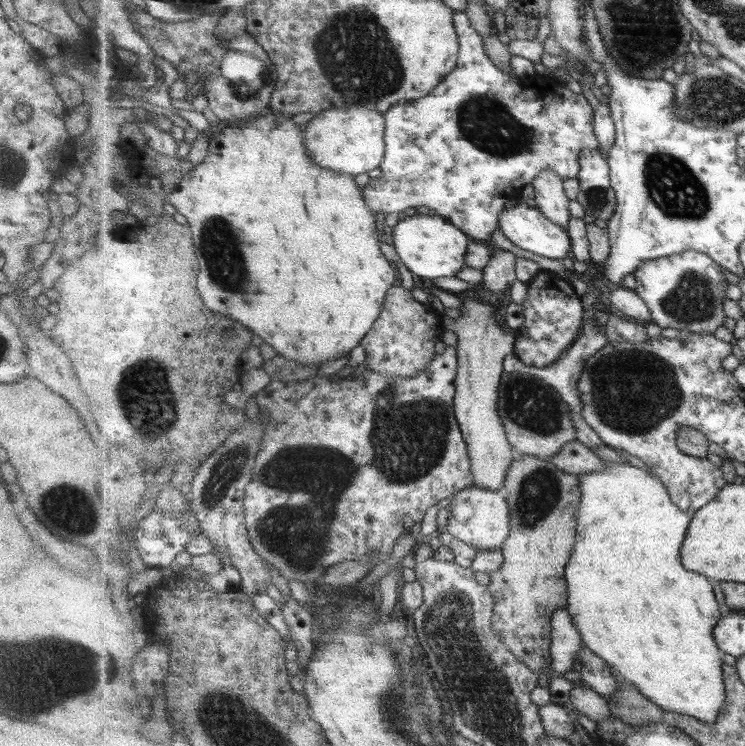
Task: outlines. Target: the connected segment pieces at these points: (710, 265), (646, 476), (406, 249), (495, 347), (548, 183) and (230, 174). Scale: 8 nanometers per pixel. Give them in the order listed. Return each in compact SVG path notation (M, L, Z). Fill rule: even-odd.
M686 250L645 261L634 272L634 278L636 293L650 308L651 322L661 328L676 328L682 333L715 334L727 320L724 308L729 282L723 267L703 251Z
M605 461L605 470L591 472L591 474L579 475L583 500L576 511L577 534L574 553L571 555L566 568L568 582L568 611L573 615L576 627L581 631L584 643L597 656L603 658L608 664L617 670L625 681L631 681L639 687L639 690L657 706L661 706L666 713L691 715L701 722L714 723L717 720L723 706L727 704L726 685L724 681L721 652L714 637L714 628L721 622L726 610L719 602L715 601L713 594L713 581L707 576L686 570L682 562L681 549L683 541L687 538L692 516L680 510L670 498L669 491L664 482L655 477L648 470L641 470L631 464Z
M411 212L392 230L393 236L389 241L416 280L428 278L433 281L436 278L454 277L463 266L466 266L465 257L472 239L465 231L461 231L439 214L428 216Z
M463 300L465 308L461 310L461 318L444 318L444 328L452 330L458 337L458 377L456 378L456 397L454 400L454 411L460 423L460 428L471 458L471 469L474 474L474 486L493 492L504 491L506 472L513 464L513 446L509 443L509 435L501 423L498 411L499 385L501 384L503 371L503 360L505 356L514 352L517 332L512 335L504 325L497 322L497 314L500 311L495 308L495 303L481 302L481 300Z
M543 169L532 182L536 208L568 232L572 214L565 184L566 181L553 169Z
M271 111L263 115L255 115L253 121L222 124L210 139L210 151L205 162L186 173L176 189L166 197L167 201L186 218L188 226L191 226L193 231L196 253L200 262L199 290L203 294L205 304L211 310L231 316L247 328L251 328L257 339L273 346L278 354L289 358L289 361L321 366L328 360L351 354L355 346L362 344L362 340L380 318L387 293L395 284L395 280L399 279L399 272L394 263L385 258L385 254L379 248L379 242L385 239L379 239L379 233L382 232L381 221L377 220L377 216L367 206L364 189L359 188L352 174L323 168L312 160L304 141L305 129L306 125L293 123L290 116L277 116Z

